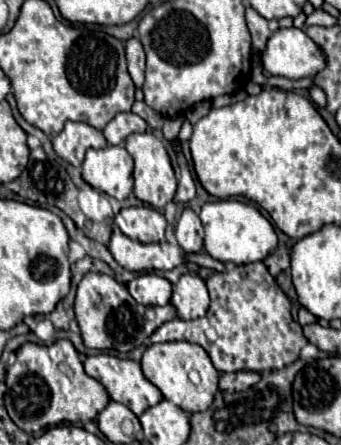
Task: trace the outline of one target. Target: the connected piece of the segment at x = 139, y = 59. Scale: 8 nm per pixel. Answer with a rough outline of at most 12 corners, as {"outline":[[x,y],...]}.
{"outline":[[138,38],[126,42],[128,72],[144,84],[144,48]]}

